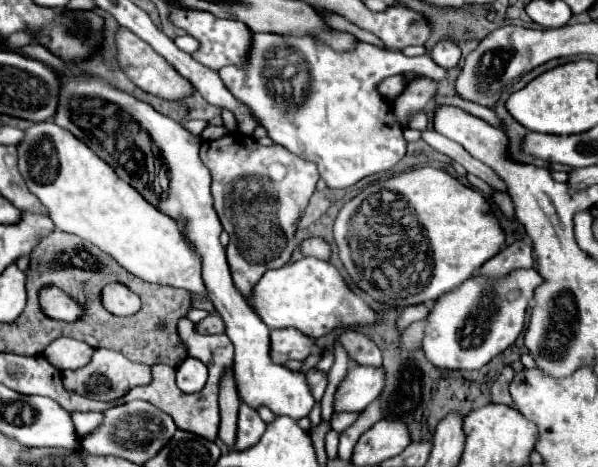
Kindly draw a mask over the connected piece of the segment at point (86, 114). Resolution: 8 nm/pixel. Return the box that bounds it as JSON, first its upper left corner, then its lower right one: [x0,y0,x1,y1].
[23,43,315,419]

